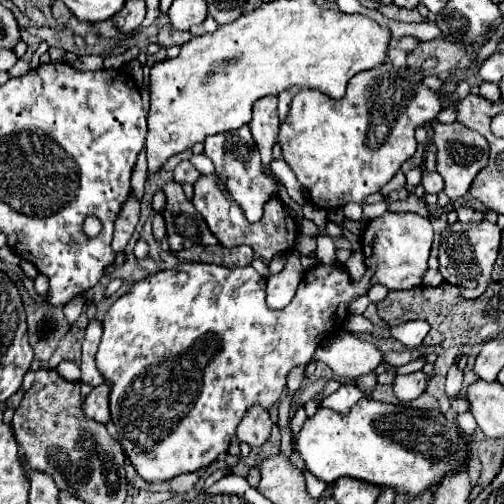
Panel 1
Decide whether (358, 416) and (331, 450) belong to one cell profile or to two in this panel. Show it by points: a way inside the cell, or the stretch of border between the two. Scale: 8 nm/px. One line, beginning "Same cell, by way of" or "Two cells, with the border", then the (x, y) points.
Same cell, by way of (346, 433)

